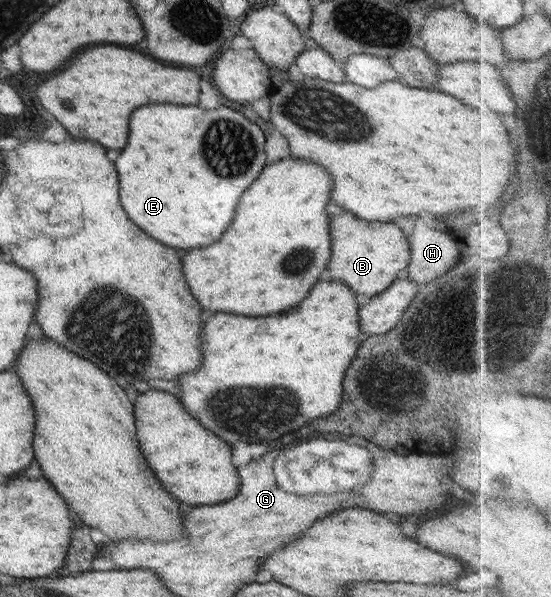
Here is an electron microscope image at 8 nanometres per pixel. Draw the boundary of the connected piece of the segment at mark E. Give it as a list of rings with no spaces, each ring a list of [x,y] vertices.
[[[151,104],[151,106],[137,108],[131,114],[131,120],[129,120],[129,144],[125,146],[121,156],[115,160],[115,168],[119,172],[119,198],[121,198],[121,206],[125,208],[127,216],[141,230],[145,230],[151,238],[157,238],[165,246],[171,246],[171,248],[175,246],[175,248],[185,248],[185,250],[209,246],[209,244],[217,242],[221,238],[221,234],[229,228],[229,224],[231,224],[231,220],[235,216],[235,206],[237,206],[241,194],[253,184],[257,174],[261,174],[261,170],[265,168],[263,146],[265,146],[263,130],[257,124],[253,124],[251,120],[247,120],[243,113],[231,110],[227,106],[221,106],[217,110],[205,110],[205,108],[199,108],[199,106],[175,106],[175,104]]]

